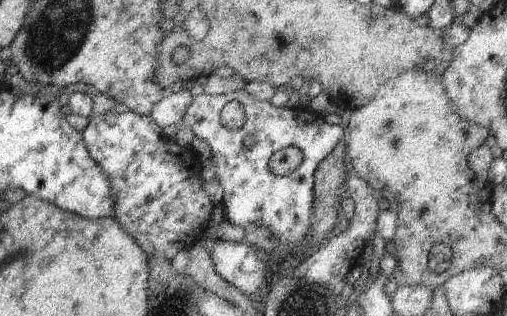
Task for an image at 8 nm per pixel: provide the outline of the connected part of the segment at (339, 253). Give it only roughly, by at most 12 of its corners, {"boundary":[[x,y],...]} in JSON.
{"boundary":[[352,173],[355,207],[295,277],[343,291],[376,234],[380,192]]}

